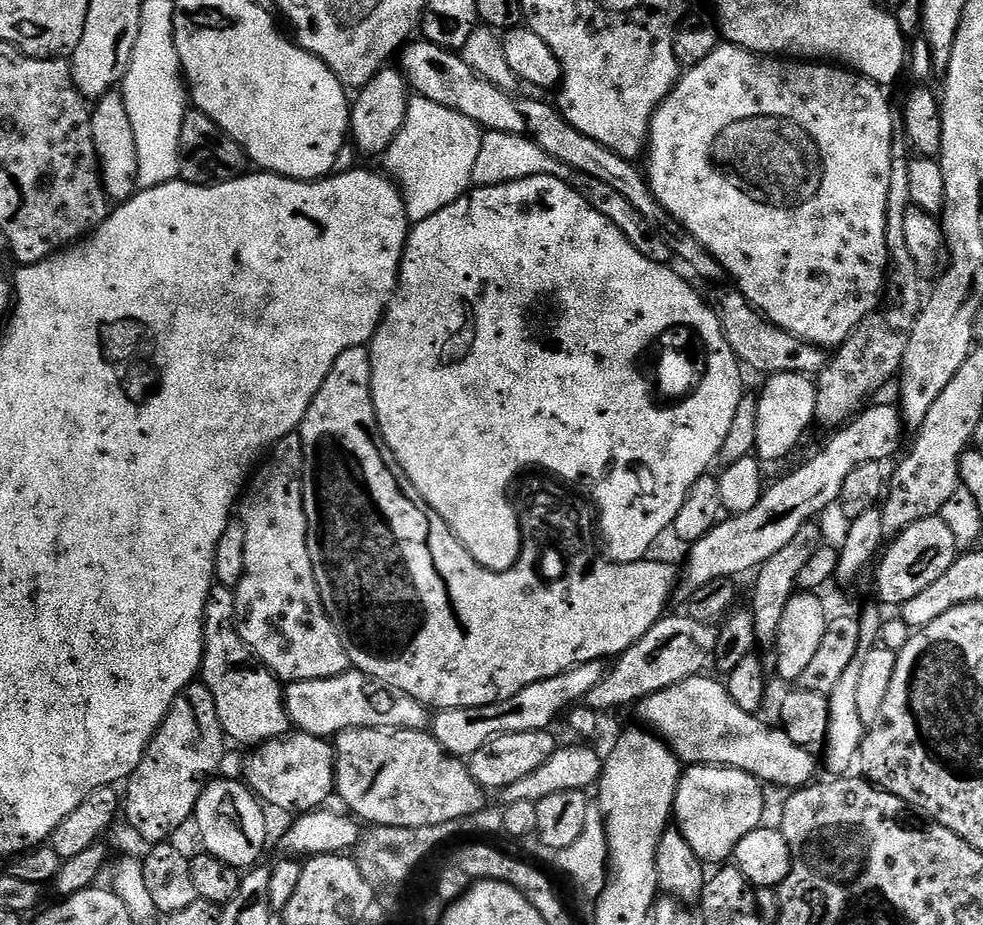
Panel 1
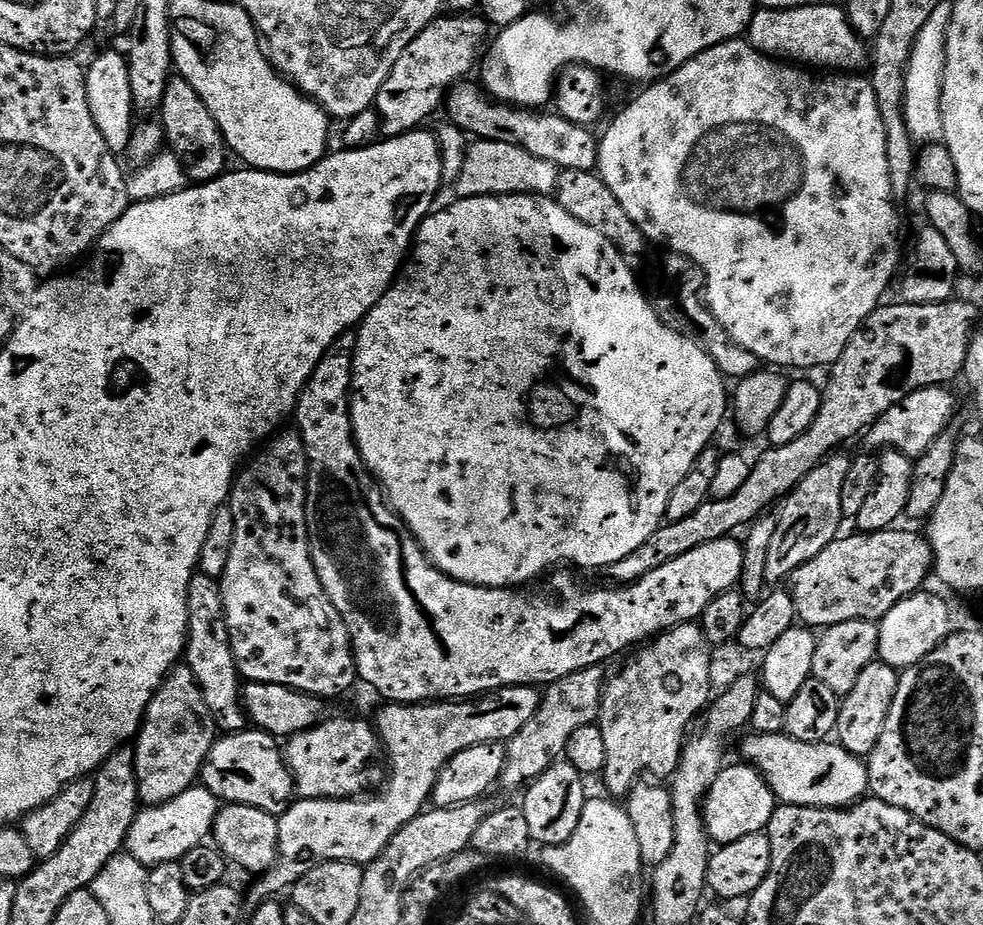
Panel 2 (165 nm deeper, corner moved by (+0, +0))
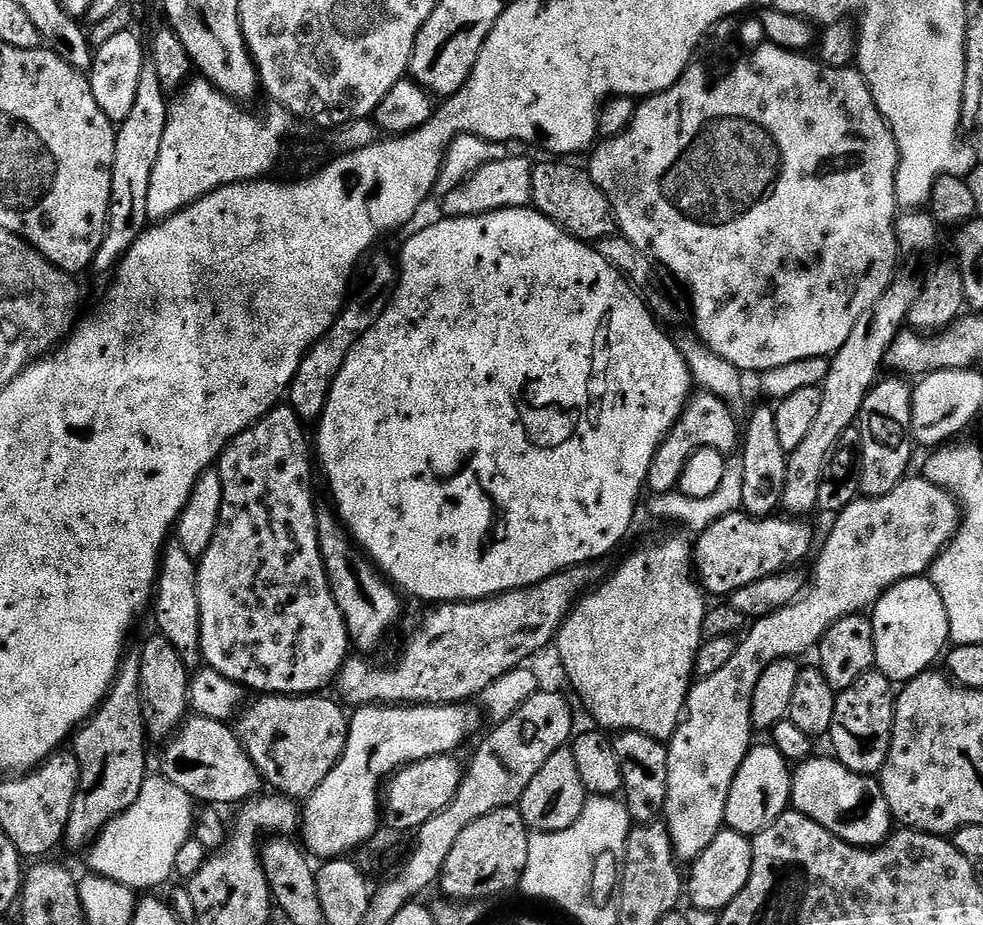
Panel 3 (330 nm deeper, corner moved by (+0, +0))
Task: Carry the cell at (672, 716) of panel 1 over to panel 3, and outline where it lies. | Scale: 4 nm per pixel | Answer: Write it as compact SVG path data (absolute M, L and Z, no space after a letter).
M809 758L799 765L792 774L791 807L803 816L818 822L826 830L830 830L838 839L854 844L857 848L875 848L884 843L894 831L892 811L882 794L879 783L871 776L854 774L846 765L835 758L816 760Z

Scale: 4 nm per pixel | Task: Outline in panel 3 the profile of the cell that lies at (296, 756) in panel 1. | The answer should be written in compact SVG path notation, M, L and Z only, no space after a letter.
M193 715L167 741L159 771L178 790L204 806L243 805L261 791L260 771L250 762L235 731L225 721Z

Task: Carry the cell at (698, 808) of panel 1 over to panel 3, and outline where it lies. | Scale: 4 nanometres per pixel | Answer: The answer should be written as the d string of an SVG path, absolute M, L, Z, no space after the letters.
M771 746L753 747L734 778L734 786L730 786L730 798L726 798L725 825L731 831L749 838L769 828L783 812L789 811L792 774L793 769L778 749Z

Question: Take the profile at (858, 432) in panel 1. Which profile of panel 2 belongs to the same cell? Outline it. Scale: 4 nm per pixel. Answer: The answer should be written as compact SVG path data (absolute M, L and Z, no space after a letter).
M944 386L923 388L890 406L890 410L886 410L886 414L878 417L868 429L866 439L869 446L879 450L895 450L909 458L926 454L932 443L949 431L948 423L956 416L956 400L948 391Z

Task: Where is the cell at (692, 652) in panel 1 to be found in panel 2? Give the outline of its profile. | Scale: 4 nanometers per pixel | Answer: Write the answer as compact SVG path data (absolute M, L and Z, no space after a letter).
M597 666L595 668L587 668L586 670L578 670L574 674L570 674L561 680L555 680L553 684L547 685L543 689L540 705L534 714L534 718L530 718L530 722L526 722L526 726L522 726L522 730L518 735L507 741L508 761L504 767L504 773L500 776L499 787L503 788L520 788L532 783L538 779L542 773L551 764L557 763L567 753L568 743L572 741L572 736L578 734L578 730L582 730L582 726L587 724L595 724L600 718L600 701L602 693L606 687L605 669Z

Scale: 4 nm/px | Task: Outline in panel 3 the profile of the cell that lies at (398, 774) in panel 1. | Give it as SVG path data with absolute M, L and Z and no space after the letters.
M264 694L256 698L253 704L251 701L239 713L234 724L236 737L240 740L240 745L243 746L250 762L260 771L261 781L267 787L268 784L272 787L269 789L275 790L279 795L290 796L297 802L303 801L311 796L314 790L318 790L322 778L326 778L326 774L330 774L330 770L340 761L348 737L349 717L346 712L344 716L345 709L335 699L333 700L327 700L324 694L307 696Z

